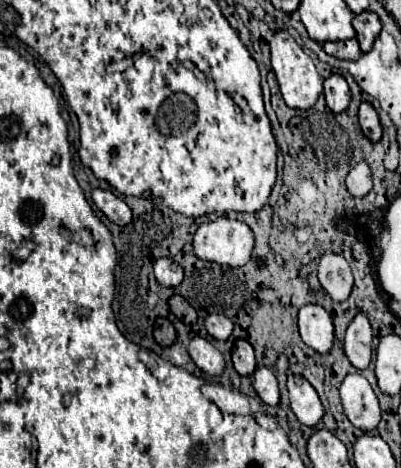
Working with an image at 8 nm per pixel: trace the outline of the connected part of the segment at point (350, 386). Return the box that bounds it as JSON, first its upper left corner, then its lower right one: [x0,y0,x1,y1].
[341,374,381,430]

